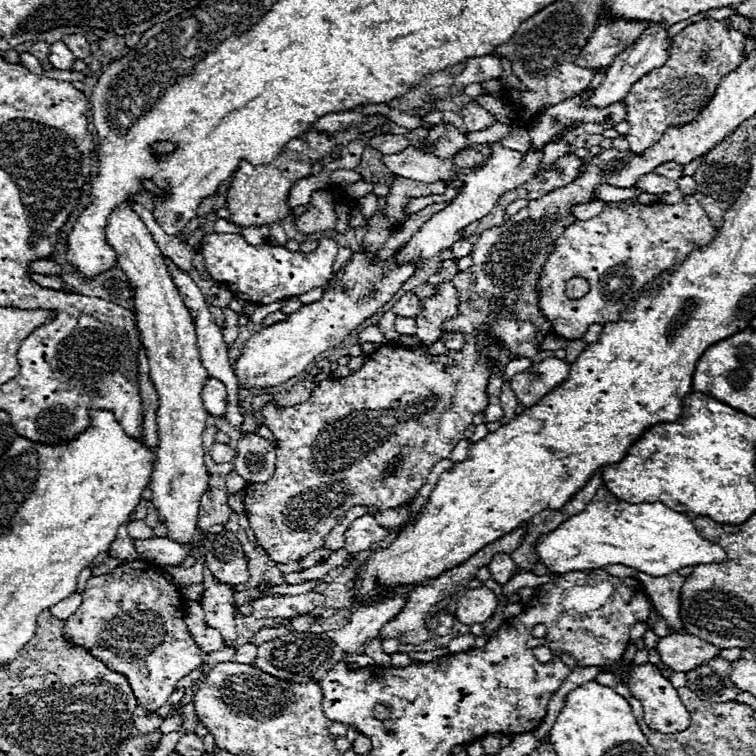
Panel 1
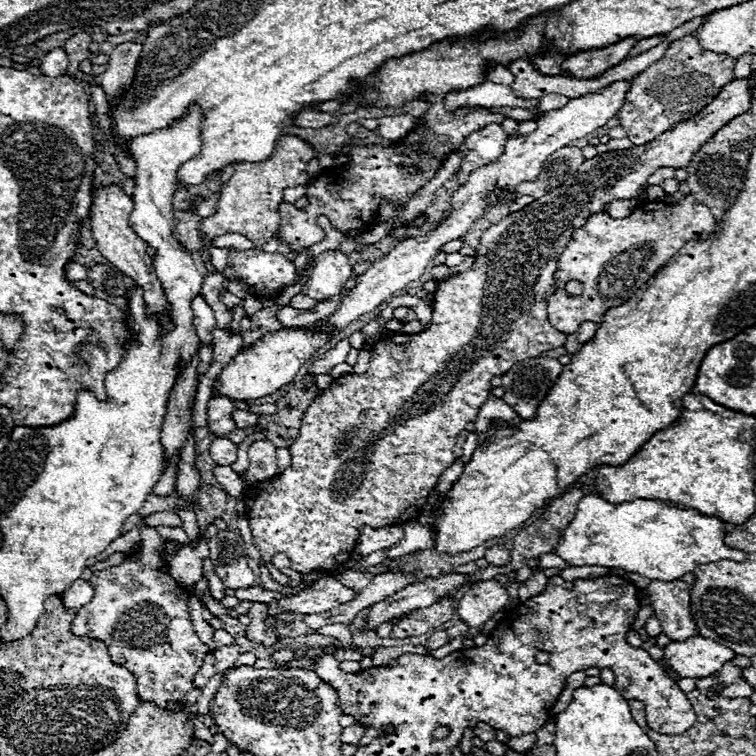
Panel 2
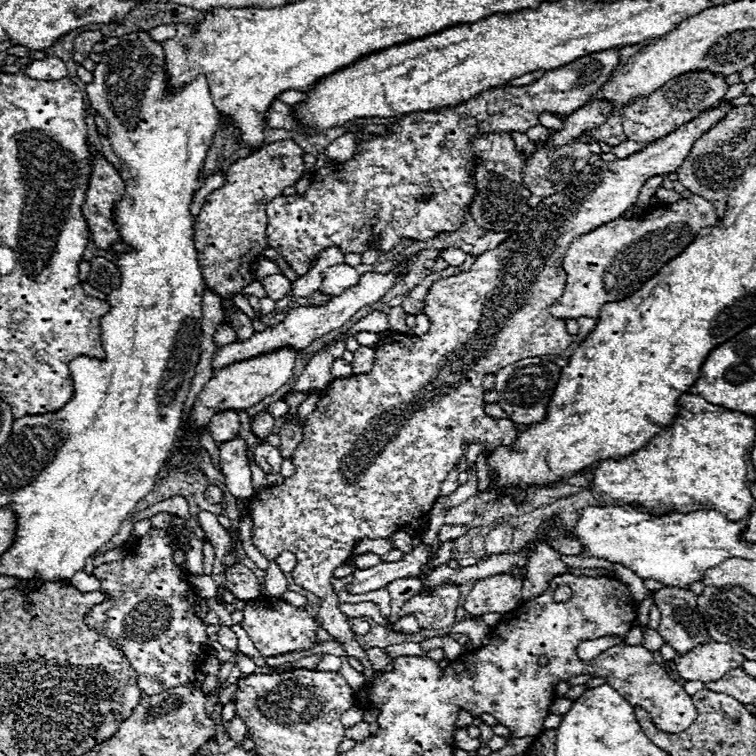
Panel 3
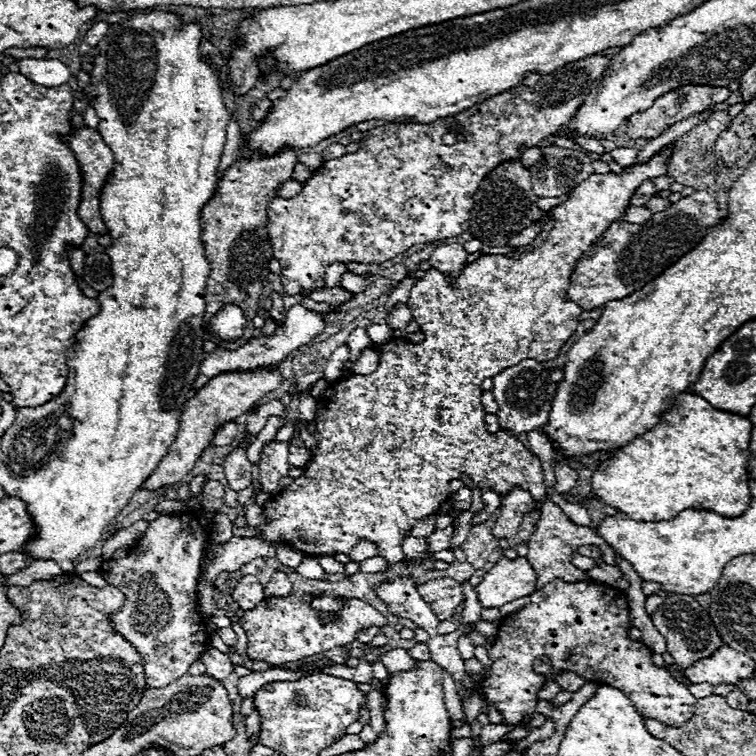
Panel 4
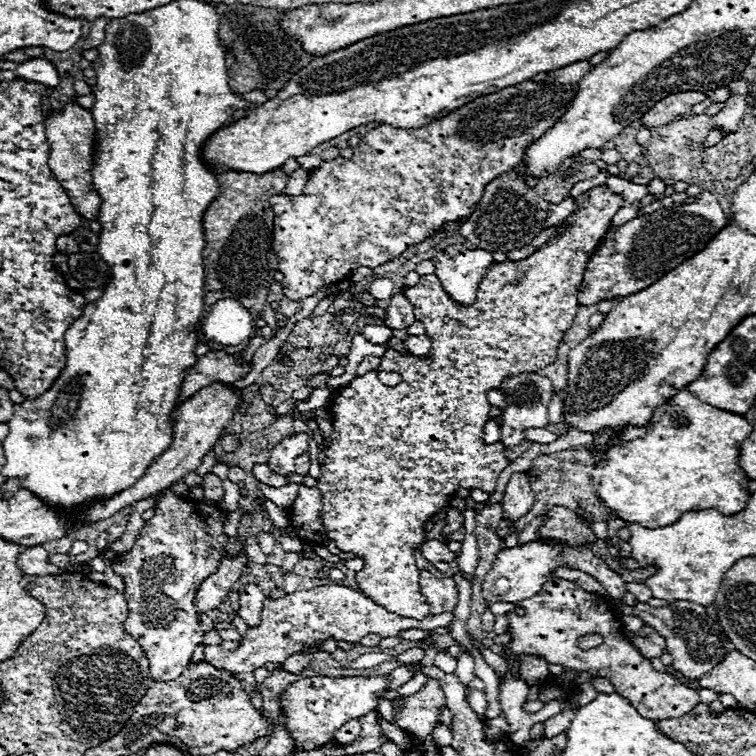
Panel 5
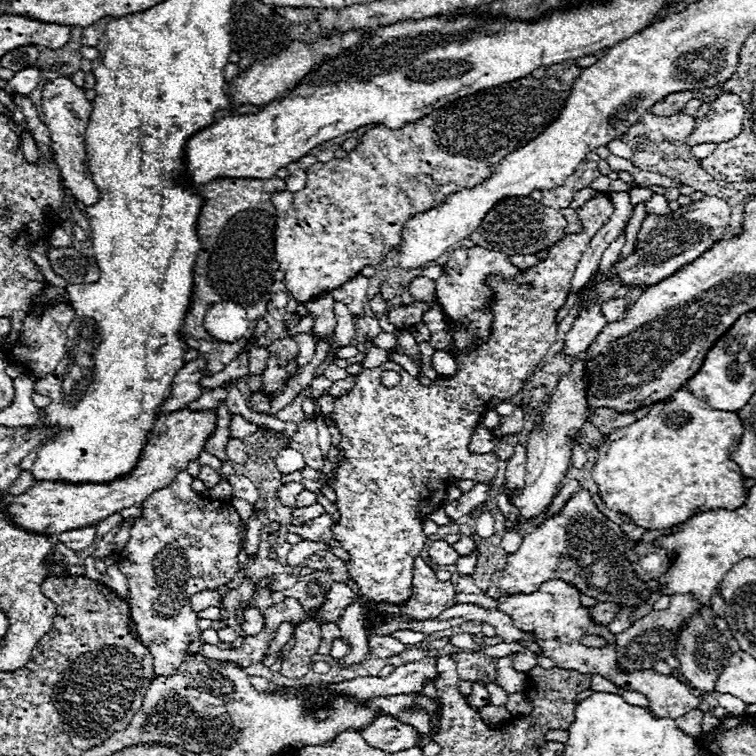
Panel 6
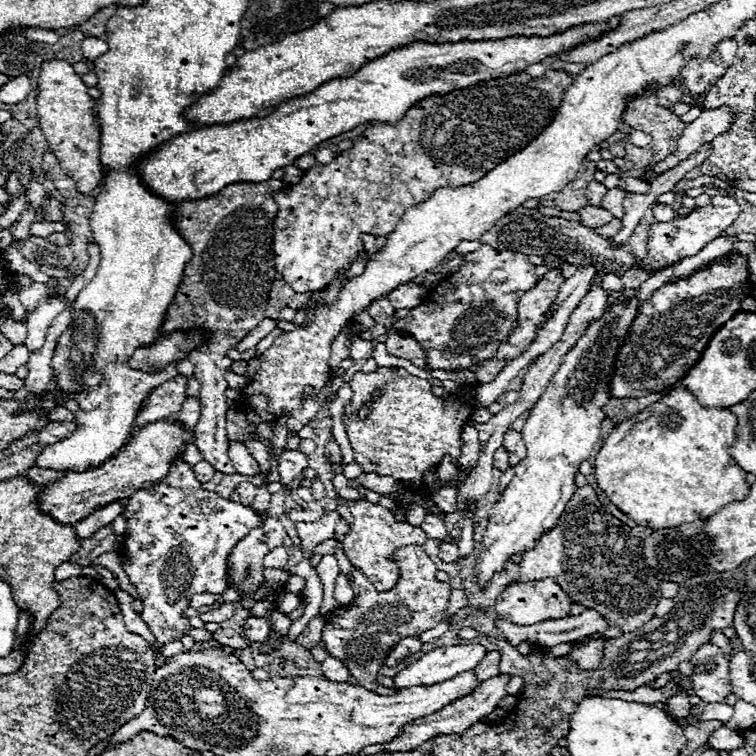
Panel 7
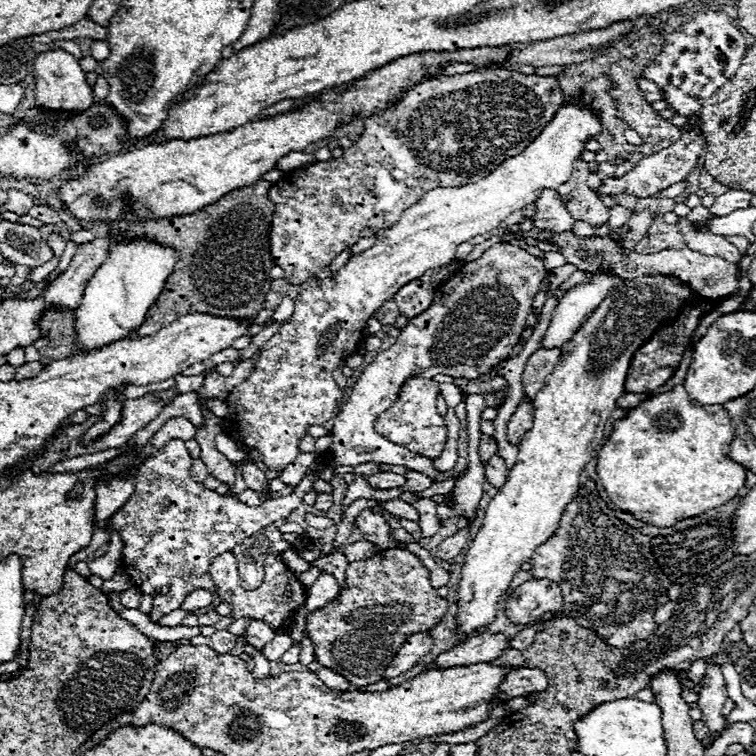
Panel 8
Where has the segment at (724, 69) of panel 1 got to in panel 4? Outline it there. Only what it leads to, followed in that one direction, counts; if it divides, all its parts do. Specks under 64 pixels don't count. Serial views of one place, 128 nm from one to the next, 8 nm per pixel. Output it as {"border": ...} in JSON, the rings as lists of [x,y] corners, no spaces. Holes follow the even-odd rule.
{"border":[[[680,86],[660,98],[654,104],[634,114],[626,126],[630,138],[656,138],[672,124],[686,120],[694,112],[702,112],[712,104],[712,88],[708,86]]]}

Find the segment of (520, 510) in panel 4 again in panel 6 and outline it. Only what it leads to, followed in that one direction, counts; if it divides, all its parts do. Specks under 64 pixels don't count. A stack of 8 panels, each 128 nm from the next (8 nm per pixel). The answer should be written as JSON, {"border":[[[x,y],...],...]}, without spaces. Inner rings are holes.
{"border":[[[518,442],[516,452],[512,454],[512,458],[508,460],[508,466],[506,466],[506,488],[508,488],[508,492],[524,486],[522,484],[524,474],[526,474],[524,468],[526,468],[526,448],[524,448],[524,444]]]}

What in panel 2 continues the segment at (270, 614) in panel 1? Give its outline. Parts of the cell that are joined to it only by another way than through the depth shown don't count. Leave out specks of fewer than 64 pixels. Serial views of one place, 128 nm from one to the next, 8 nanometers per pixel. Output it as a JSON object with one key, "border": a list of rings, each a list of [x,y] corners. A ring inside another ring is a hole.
{"border":[[[334,576],[322,578],[318,584],[304,588],[298,596],[286,596],[278,602],[270,602],[270,614],[282,612],[300,612],[300,614],[318,614],[332,610],[344,602],[350,602],[358,596],[354,588],[342,586]]]}

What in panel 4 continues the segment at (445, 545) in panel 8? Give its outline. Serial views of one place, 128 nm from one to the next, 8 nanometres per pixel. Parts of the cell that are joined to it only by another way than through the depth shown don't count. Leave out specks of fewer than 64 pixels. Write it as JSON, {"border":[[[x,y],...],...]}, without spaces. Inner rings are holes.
{"border":[[[406,538],[402,542],[404,548],[404,556],[406,558],[420,558],[420,560],[444,560],[444,562],[454,562],[454,554],[450,550],[446,552],[428,552],[428,544],[424,542],[424,538]]]}

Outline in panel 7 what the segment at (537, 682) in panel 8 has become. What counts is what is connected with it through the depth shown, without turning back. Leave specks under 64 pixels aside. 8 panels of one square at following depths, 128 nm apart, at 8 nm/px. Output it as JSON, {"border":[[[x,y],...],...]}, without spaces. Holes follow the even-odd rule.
{"border":[[[498,674],[498,676],[482,682],[472,694],[468,694],[466,698],[460,698],[460,700],[452,702],[450,706],[446,706],[446,708],[442,708],[442,710],[438,710],[438,714],[430,714],[430,716],[426,716],[426,718],[418,718],[418,720],[406,724],[404,730],[402,730],[402,734],[400,734],[398,738],[394,738],[390,744],[370,746],[370,754],[382,752],[382,750],[390,750],[390,752],[414,750],[414,748],[418,748],[422,742],[426,742],[426,740],[430,740],[430,738],[434,738],[434,736],[438,736],[438,734],[462,734],[462,732],[468,730],[474,722],[478,722],[482,716],[488,716],[488,714],[496,708],[496,704],[498,704],[504,696],[508,696],[508,692],[506,692],[508,682],[510,682],[510,676],[508,676],[508,674]]]}

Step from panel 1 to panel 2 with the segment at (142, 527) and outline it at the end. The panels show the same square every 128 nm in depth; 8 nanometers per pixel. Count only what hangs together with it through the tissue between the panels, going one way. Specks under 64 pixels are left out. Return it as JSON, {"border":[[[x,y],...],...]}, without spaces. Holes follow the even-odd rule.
{"border":[[[144,526],[140,536],[142,542],[136,554],[126,558],[118,566],[92,574],[88,582],[94,586],[94,598],[76,612],[72,632],[78,636],[102,640],[112,656],[112,662],[126,666],[134,674],[140,700],[150,700],[158,706],[166,706],[166,702],[176,702],[194,688],[194,674],[202,668],[200,664],[208,654],[208,646],[200,642],[198,634],[192,630],[192,622],[188,618],[188,590],[168,574],[166,562],[162,558],[164,540],[156,532],[156,528],[150,526]]]}

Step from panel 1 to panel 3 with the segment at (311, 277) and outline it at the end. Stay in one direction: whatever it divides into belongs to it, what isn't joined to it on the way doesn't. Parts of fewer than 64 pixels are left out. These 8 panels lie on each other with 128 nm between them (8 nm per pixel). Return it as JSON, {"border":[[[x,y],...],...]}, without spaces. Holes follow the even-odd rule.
{"border":[[[258,258],[254,262],[254,274],[258,280],[270,276],[270,274],[278,274],[278,266],[274,260],[268,260],[268,258]],[[346,264],[330,266],[324,270],[322,276],[324,276],[324,282],[320,286],[320,292],[328,294],[328,296],[338,296],[344,290],[348,290],[350,286],[356,286],[360,280],[360,274]]]}

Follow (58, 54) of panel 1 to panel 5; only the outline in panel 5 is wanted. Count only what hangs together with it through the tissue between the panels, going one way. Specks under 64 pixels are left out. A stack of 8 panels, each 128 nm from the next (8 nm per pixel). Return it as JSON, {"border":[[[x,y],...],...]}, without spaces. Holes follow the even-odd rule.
{"border":[[[42,58],[16,66],[16,78],[22,78],[26,82],[38,82],[44,86],[56,86],[60,82],[56,68],[48,60],[42,60]]]}

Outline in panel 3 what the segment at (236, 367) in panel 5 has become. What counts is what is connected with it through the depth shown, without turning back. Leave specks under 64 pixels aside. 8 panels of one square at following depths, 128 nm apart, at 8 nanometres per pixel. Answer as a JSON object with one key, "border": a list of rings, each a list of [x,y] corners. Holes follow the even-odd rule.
{"border":[[[400,262],[392,272],[388,274],[378,274],[378,272],[366,272],[362,274],[360,282],[356,286],[352,286],[350,290],[346,290],[344,294],[340,296],[334,296],[328,304],[324,306],[298,306],[298,308],[290,308],[286,312],[286,318],[278,324],[278,326],[272,326],[264,332],[256,332],[252,338],[248,338],[246,342],[238,344],[238,342],[232,342],[232,344],[226,344],[226,346],[220,346],[216,352],[214,352],[214,358],[212,358],[212,370],[222,370],[224,366],[230,366],[234,362],[242,362],[242,360],[250,360],[250,358],[256,358],[256,356],[262,356],[266,352],[274,352],[274,350],[280,350],[284,346],[288,348],[294,348],[294,350],[302,350],[306,348],[312,340],[344,326],[362,306],[368,306],[368,304],[374,304],[378,302],[396,282],[400,270],[404,270],[404,262]]]}

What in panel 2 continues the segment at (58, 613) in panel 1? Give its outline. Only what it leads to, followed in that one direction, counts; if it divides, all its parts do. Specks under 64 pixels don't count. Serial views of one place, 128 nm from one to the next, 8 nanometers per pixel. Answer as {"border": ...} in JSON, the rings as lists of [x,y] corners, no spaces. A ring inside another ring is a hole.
{"border":[[[78,580],[74,582],[74,586],[70,590],[66,590],[66,594],[62,594],[64,598],[64,606],[72,608],[72,610],[80,610],[82,606],[86,606],[94,596],[94,586],[86,580]]]}

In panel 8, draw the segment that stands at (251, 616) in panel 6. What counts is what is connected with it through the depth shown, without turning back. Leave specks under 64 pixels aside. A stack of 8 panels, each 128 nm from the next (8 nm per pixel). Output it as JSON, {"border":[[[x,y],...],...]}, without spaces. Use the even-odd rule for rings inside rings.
{"border":[[[252,620],[248,624],[248,630],[246,630],[246,640],[250,646],[254,646],[256,650],[262,650],[264,644],[268,644],[272,638],[274,638],[274,630],[262,622],[262,620]]]}

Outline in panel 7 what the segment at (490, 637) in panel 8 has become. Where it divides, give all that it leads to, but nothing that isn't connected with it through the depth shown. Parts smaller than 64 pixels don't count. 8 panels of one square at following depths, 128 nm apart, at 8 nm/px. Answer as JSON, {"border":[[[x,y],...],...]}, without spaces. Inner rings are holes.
{"border":[[[460,644],[460,646],[444,646],[424,654],[420,660],[404,668],[394,676],[396,688],[410,686],[430,686],[442,680],[448,680],[460,672],[474,670],[488,650],[482,644]]]}

